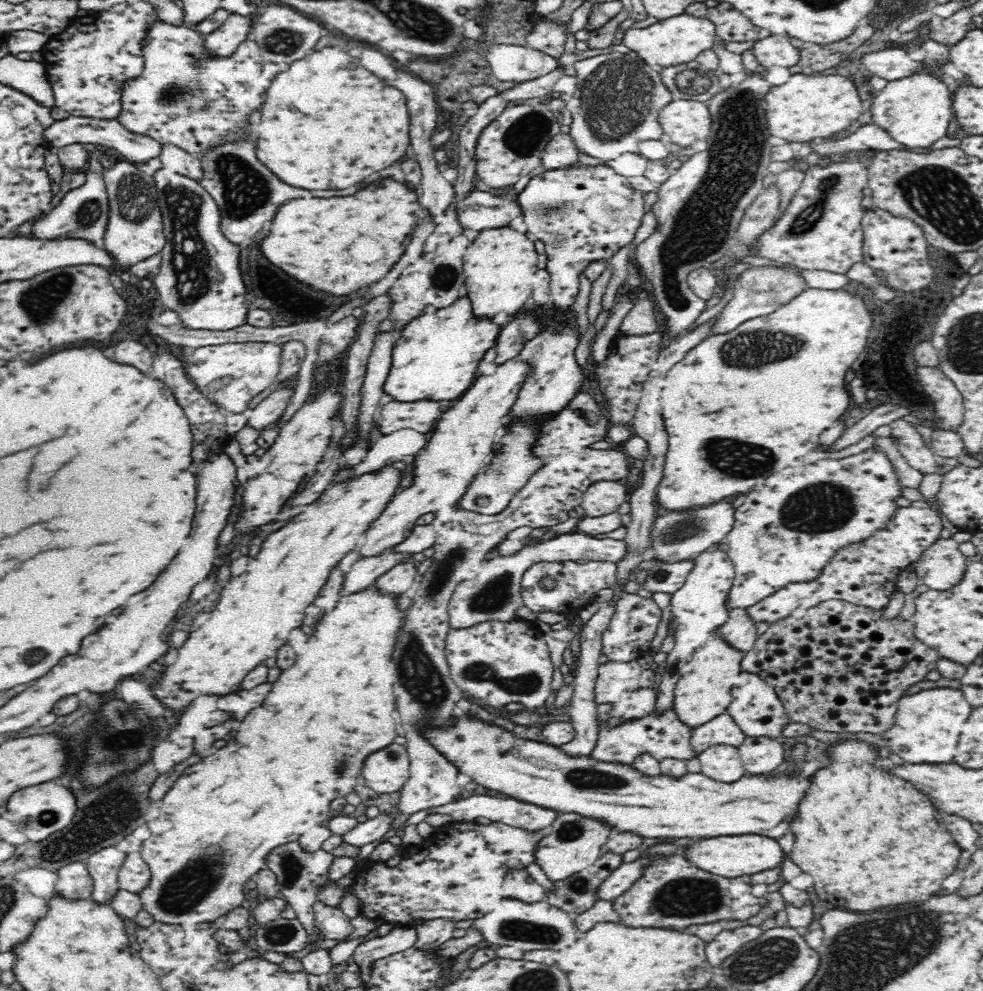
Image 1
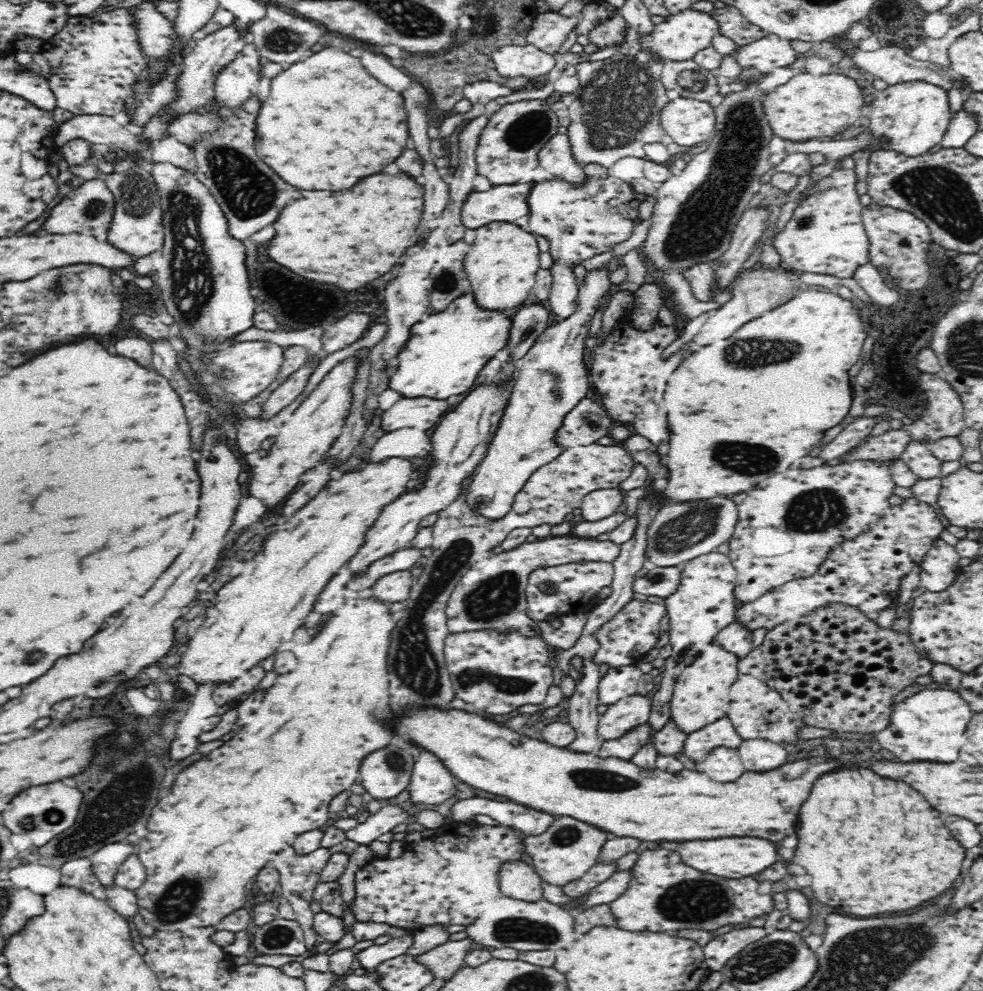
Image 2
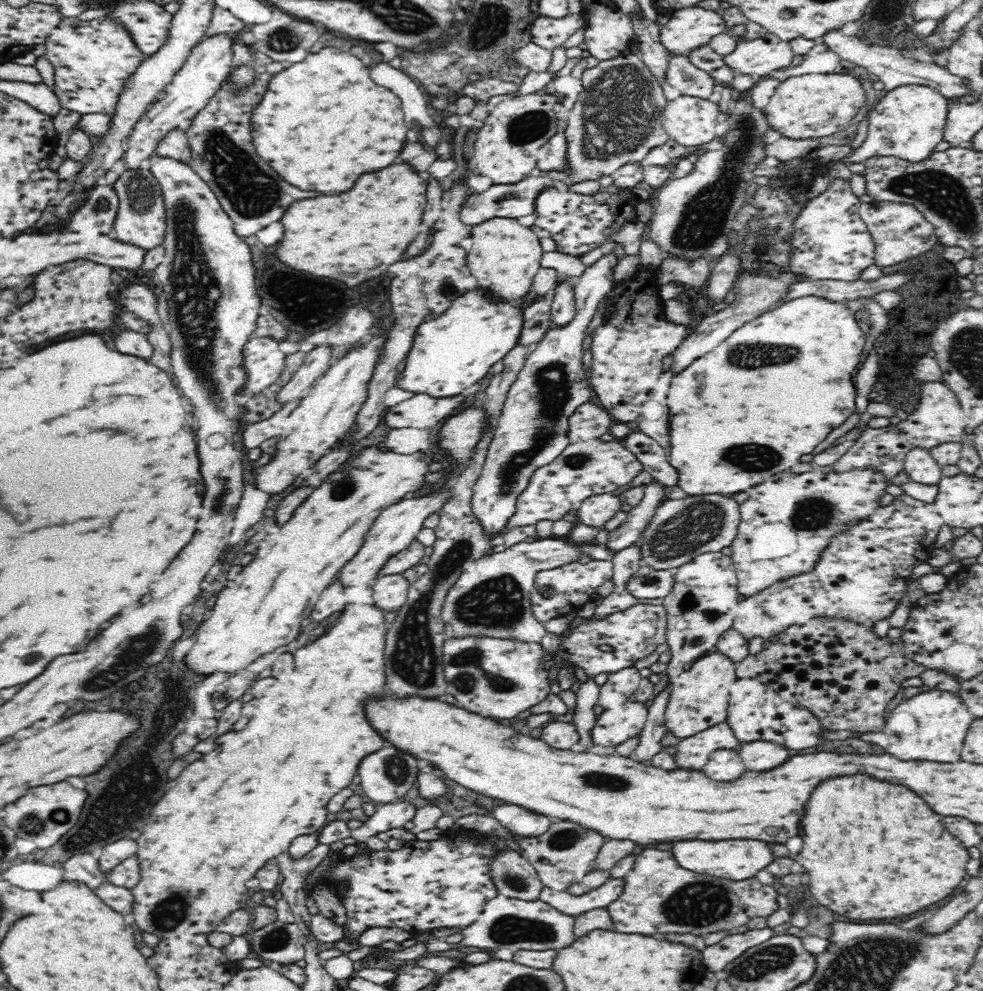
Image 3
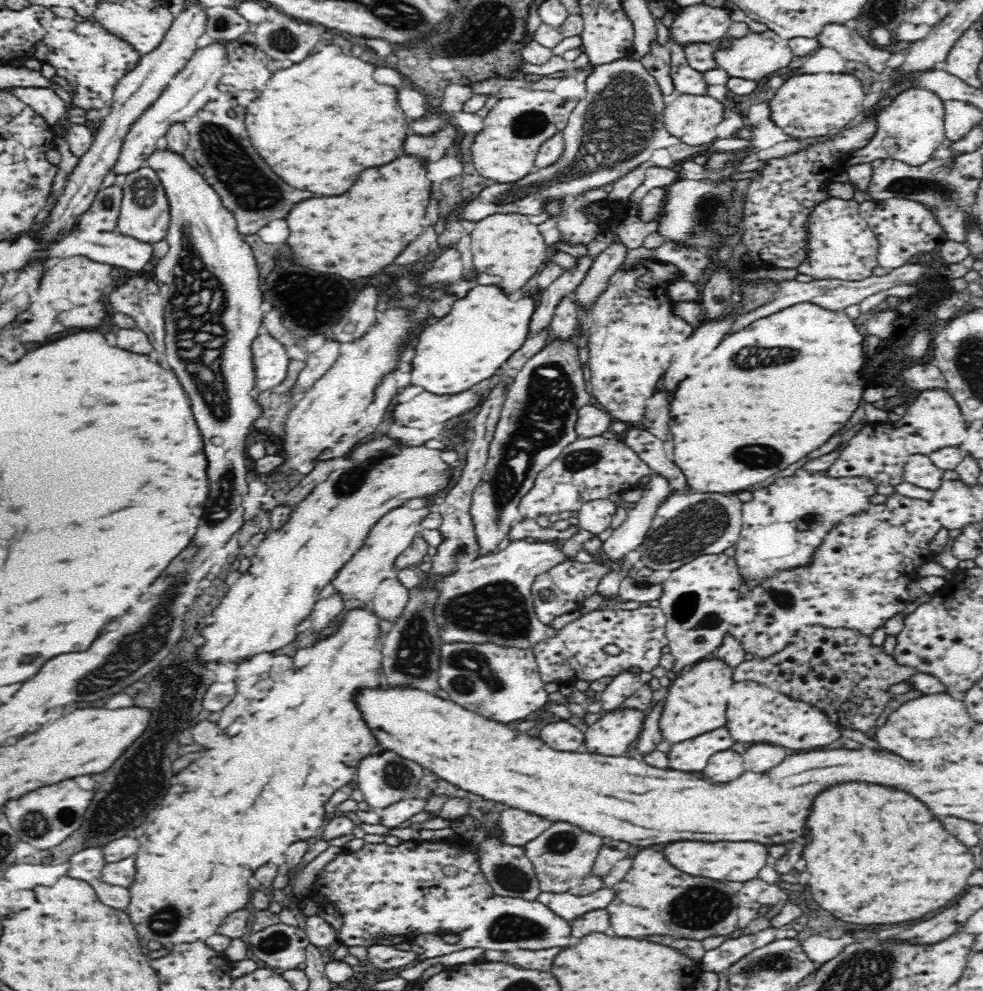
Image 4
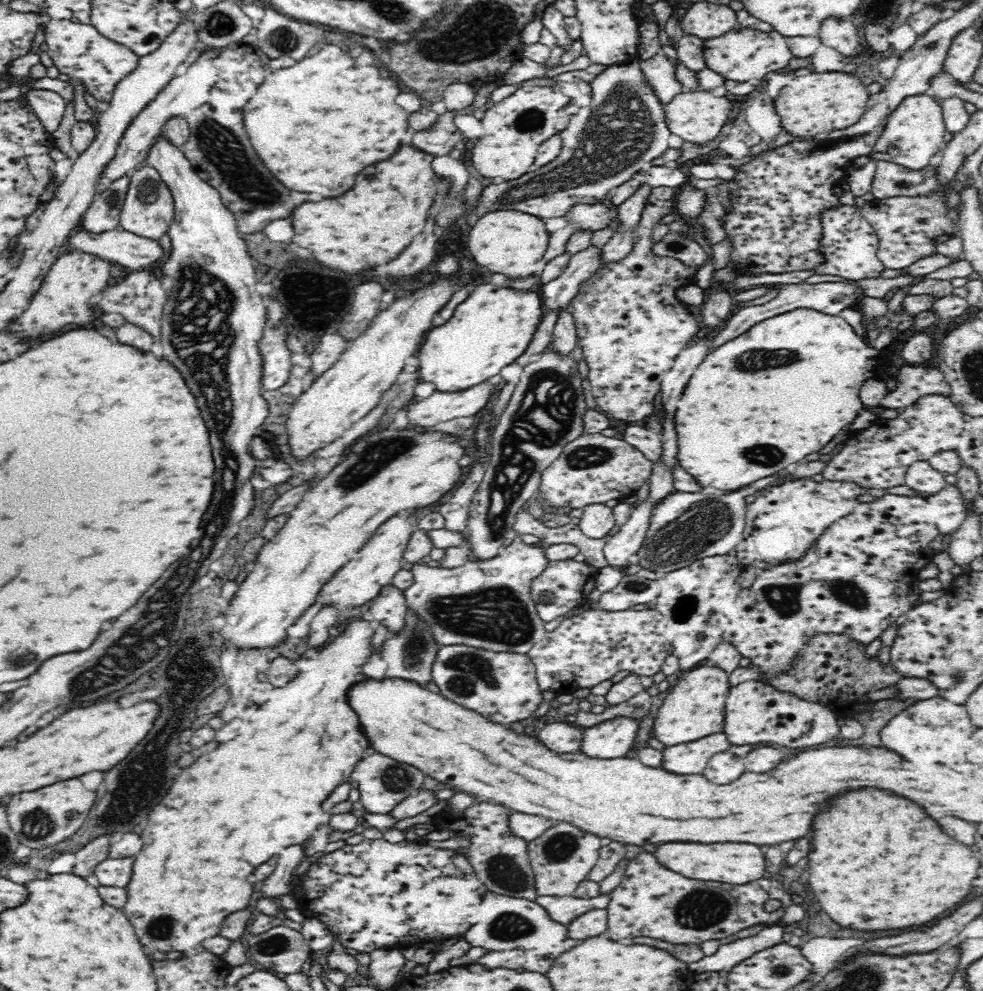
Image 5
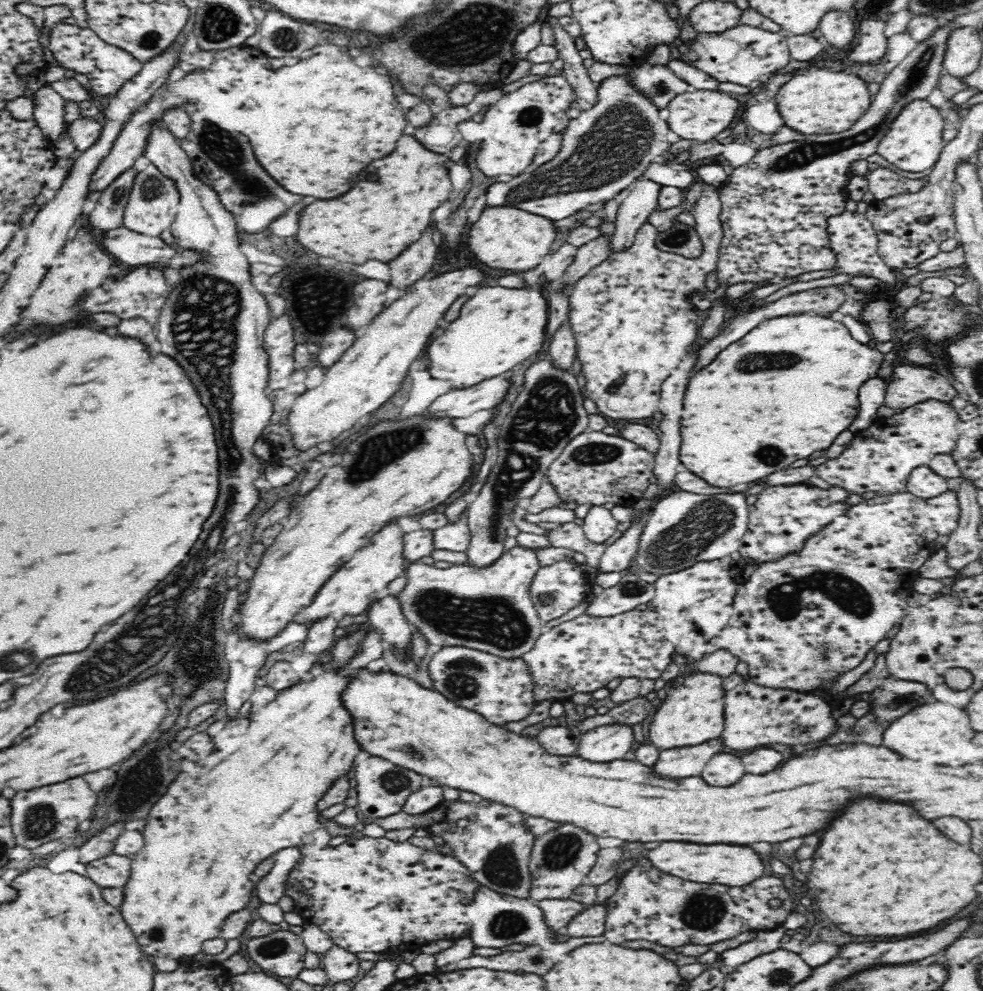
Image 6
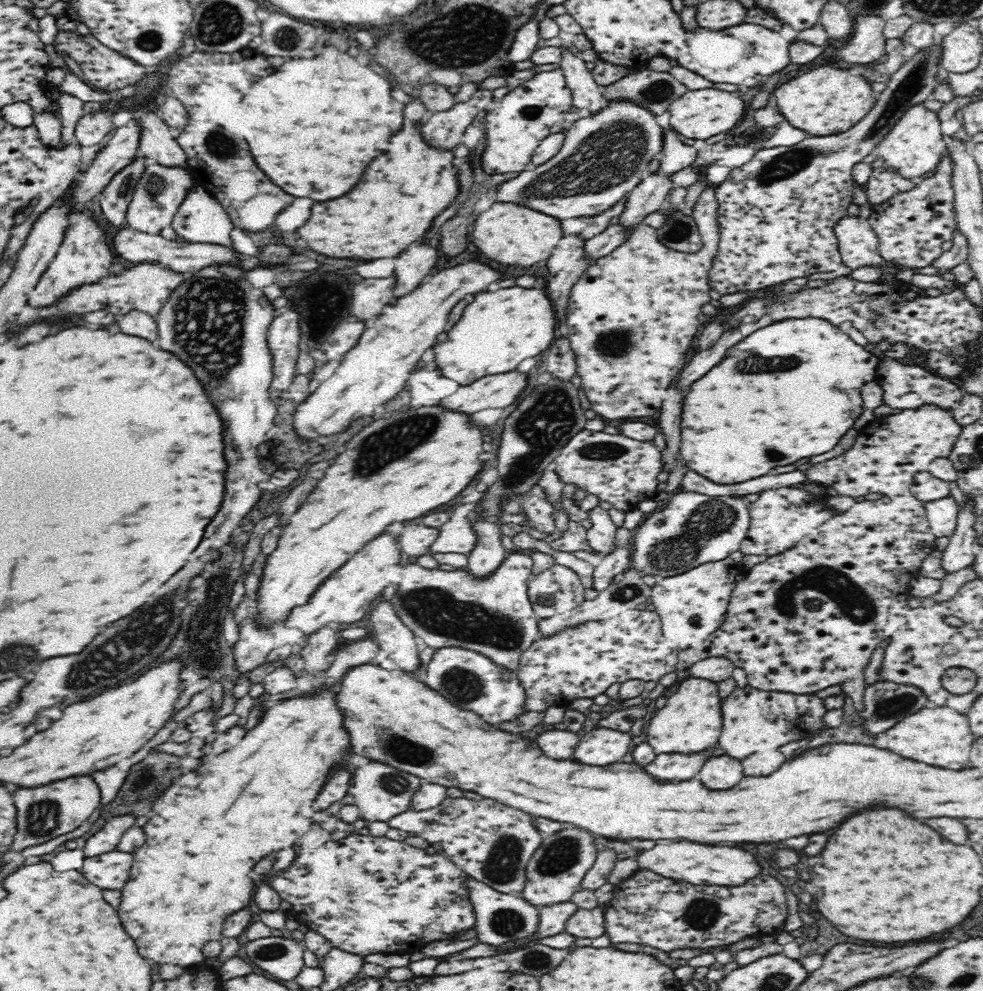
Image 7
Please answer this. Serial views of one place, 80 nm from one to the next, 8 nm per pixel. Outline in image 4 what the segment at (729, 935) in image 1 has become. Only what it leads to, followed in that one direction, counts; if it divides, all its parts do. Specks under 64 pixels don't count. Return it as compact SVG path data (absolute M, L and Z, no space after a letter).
M768 927L751 934L740 935L725 939L718 948L705 950L704 956L699 959L701 969L706 972L722 972L742 956L750 954L752 950L766 946L776 938L776 928Z

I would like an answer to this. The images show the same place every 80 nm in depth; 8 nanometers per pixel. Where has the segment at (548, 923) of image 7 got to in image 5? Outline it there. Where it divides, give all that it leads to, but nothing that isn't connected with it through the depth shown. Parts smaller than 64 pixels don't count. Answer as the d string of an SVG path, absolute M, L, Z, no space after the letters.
M600 892L598 896L592 898L574 898L573 895L557 897L538 895L535 901L548 911L552 920L568 925L590 909L606 909L610 897L608 892Z

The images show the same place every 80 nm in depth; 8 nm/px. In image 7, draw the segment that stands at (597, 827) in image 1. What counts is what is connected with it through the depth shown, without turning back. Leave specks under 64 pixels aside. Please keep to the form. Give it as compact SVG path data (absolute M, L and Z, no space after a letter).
M566 826L552 834L541 833L542 842L528 861L525 875L526 882L520 896L534 906L546 906L556 902L568 902L580 889L582 879L596 862L598 850L594 835L586 830Z

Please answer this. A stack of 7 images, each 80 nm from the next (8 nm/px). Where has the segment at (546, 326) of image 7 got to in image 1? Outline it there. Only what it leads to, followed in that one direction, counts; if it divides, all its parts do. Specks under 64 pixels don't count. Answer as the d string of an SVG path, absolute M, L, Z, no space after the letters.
M468 297L459 298L434 314L424 313L412 318L397 331L392 366L384 380L383 392L398 402L459 399L472 386L478 362L486 350L494 348L500 331L501 327L493 319L474 317Z

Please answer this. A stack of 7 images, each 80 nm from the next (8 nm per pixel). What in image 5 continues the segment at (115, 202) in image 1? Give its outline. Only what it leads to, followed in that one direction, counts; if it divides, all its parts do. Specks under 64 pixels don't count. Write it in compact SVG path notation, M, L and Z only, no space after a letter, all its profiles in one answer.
M148 165L136 169L132 176L128 177L128 190L123 202L119 229L126 230L144 238L158 240L167 233L174 220L174 201L172 193L162 181L158 171Z

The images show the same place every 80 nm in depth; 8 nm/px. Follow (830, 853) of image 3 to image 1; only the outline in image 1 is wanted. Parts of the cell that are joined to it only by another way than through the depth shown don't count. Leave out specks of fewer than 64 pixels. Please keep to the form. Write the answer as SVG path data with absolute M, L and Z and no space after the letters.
M838 738L834 743L830 742L826 753L828 766L818 768L818 772L815 771L812 774L814 782L810 782L810 790L806 790L806 798L802 798L798 812L794 816L794 822L790 824L790 830L794 832L794 850L790 852L790 856L792 856L794 864L798 864L806 874L810 874L814 879L813 893L824 901L832 902L833 908L846 908L846 910L854 910L854 912L870 912L870 910L876 910L882 906L898 906L898 904L918 902L922 898L928 898L928 896L940 892L944 878L956 870L958 856L960 856L960 848L944 848L944 846L956 846L956 842L950 838L950 834L942 822L940 810L934 808L934 804L924 794L920 794L910 782L896 778L894 774L878 768L874 762L881 757L876 746L862 739Z

